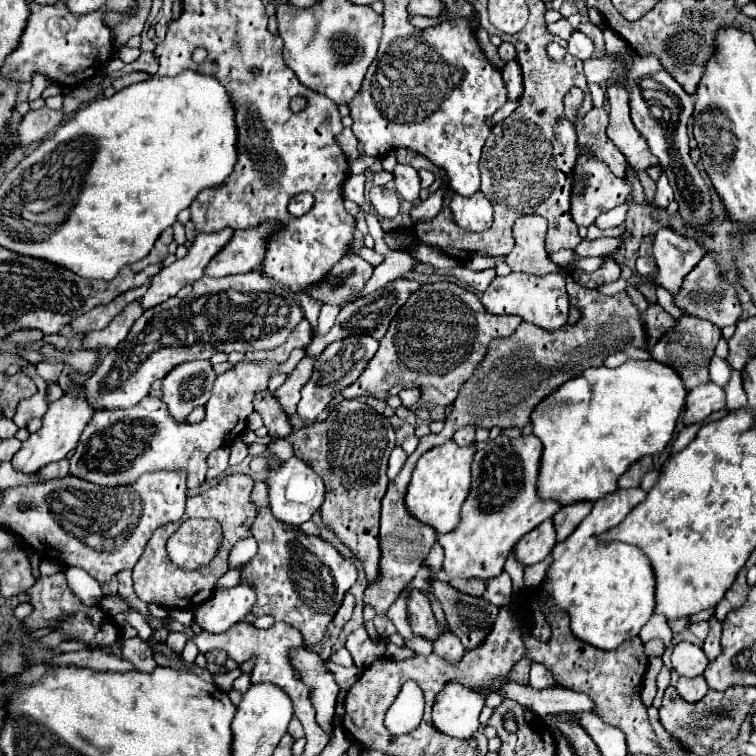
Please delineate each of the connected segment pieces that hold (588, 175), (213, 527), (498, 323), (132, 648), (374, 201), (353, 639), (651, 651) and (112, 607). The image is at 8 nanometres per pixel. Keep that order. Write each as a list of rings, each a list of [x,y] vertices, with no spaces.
[[[583,149],[573,167],[573,195],[569,209],[569,213],[573,215],[573,223],[589,227],[601,213],[621,203],[627,203],[629,199],[631,199],[631,187],[627,179],[613,175],[613,171],[603,161],[597,161],[597,157],[589,149]]]
[[[185,519],[171,535],[167,551],[171,561],[187,571],[207,565],[221,543],[221,525],[215,519]]]
[[[441,281],[421,285],[393,317],[365,373],[341,391],[341,395],[345,399],[371,395],[383,401],[403,389],[417,387],[423,401],[449,405],[455,401],[459,387],[473,375],[479,361],[485,357],[489,341],[495,337],[509,337],[519,323],[521,317],[487,313],[481,301],[457,283]]]
[[[133,637],[133,639],[123,639],[121,641],[121,651],[123,651],[123,657],[133,661],[135,669],[137,671],[147,671],[151,673],[157,663],[153,661],[153,653],[151,653],[151,647],[147,641],[141,641],[139,637]]]
[[[371,187],[369,199],[377,215],[381,215],[383,219],[393,219],[399,213],[399,197],[387,187]]]
[[[359,627],[355,629],[349,637],[347,637],[347,651],[351,653],[353,661],[355,661],[355,667],[359,671],[365,671],[365,667],[369,663],[373,663],[375,659],[383,657],[385,655],[385,647],[387,647],[389,639],[387,637],[381,637],[379,643],[371,643],[365,627]]]
[[[653,639],[653,641],[645,643],[645,655],[647,655],[647,659],[651,659],[651,657],[661,657],[663,651],[665,651],[665,645],[663,645],[661,639]]]
[[[103,597],[100,607],[108,614],[115,616],[119,613],[127,613],[130,608],[126,603],[113,597]]]

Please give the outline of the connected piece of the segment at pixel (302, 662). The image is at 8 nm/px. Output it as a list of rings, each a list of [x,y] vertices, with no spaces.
[[[297,647],[297,651],[289,651],[289,661],[293,663],[295,671],[301,671],[301,681],[309,687],[311,685],[311,701],[317,711],[317,723],[331,733],[331,723],[335,715],[335,703],[339,695],[337,685],[332,673],[323,665],[323,659],[313,653],[311,649]]]

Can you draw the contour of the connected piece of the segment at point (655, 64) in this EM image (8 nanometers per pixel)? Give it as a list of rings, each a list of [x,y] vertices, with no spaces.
[[[633,53],[633,63],[629,69],[624,69],[623,65],[616,59],[605,55],[602,58],[591,58],[585,61],[585,77],[589,83],[597,83],[597,85],[605,85],[605,83],[619,83],[629,91],[629,105],[631,105],[631,119],[633,125],[637,127],[637,131],[647,139],[649,149],[653,155],[659,157],[659,163],[665,167],[667,177],[671,187],[675,189],[675,201],[679,205],[679,215],[685,221],[687,227],[713,237],[713,227],[711,227],[711,191],[707,187],[707,183],[703,181],[699,169],[695,167],[695,163],[689,157],[689,137],[687,137],[687,121],[693,113],[693,97],[689,93],[685,93],[679,83],[665,71],[665,67],[661,67],[661,61],[655,55],[637,55]]]

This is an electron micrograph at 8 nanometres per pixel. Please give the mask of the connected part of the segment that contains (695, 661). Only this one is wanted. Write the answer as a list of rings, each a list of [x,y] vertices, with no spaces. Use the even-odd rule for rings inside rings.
[[[679,643],[673,647],[671,653],[671,663],[673,669],[681,675],[681,677],[697,677],[705,671],[707,667],[707,657],[703,653],[701,647],[693,645],[693,643]]]

